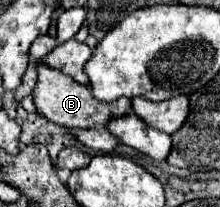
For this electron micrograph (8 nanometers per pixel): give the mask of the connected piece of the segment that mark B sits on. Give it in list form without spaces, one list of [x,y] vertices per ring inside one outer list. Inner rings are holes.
[[[37,62],[37,84],[33,88],[33,102],[37,110],[51,122],[65,126],[65,128],[97,128],[105,126],[111,116],[123,116],[131,112],[131,100],[121,98],[113,104],[105,104],[101,100],[95,100],[87,86],[73,82],[63,72],[57,72],[55,68],[49,68],[45,62]]]

